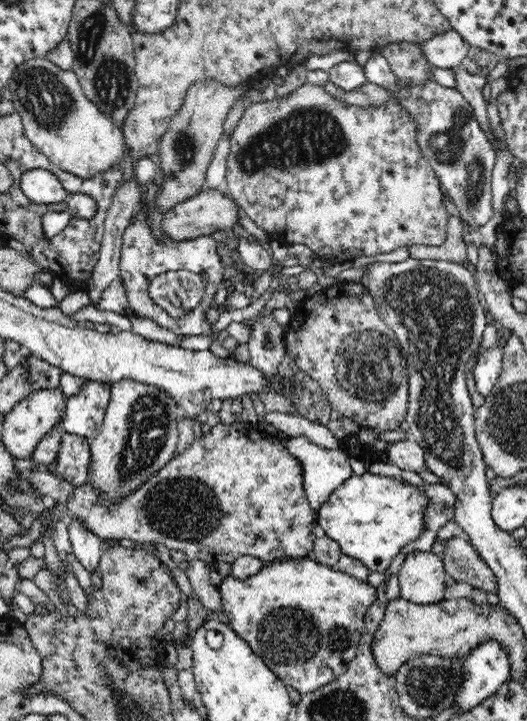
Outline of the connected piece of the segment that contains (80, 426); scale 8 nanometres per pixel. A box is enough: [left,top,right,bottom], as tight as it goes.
[64,381,110,439]

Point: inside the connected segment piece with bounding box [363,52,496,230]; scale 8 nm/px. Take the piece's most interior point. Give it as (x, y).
(449, 136)

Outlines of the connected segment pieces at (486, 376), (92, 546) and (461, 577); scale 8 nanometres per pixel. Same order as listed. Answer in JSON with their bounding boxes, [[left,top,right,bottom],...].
[[473,345,503,397],[67,515,104,572],[440,535,498,594]]

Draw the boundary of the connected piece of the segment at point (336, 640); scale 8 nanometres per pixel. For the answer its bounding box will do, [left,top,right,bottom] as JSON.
[220,557,378,695]

